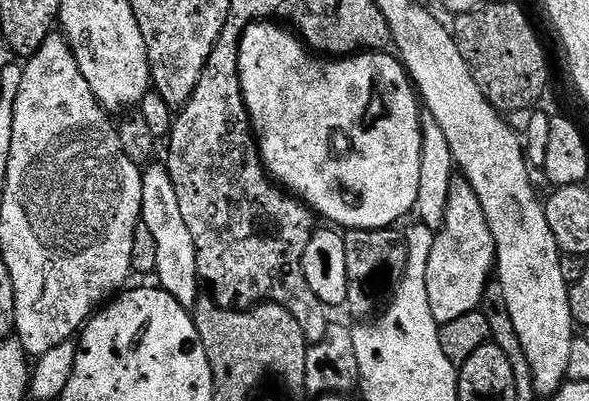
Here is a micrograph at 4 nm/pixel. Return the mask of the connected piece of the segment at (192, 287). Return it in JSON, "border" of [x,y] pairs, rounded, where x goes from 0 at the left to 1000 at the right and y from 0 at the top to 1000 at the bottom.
{"border":[[[258,404],[241,421],[243,461],[239,464],[239,556],[253,564],[265,606],[265,668],[261,676],[268,716],[309,758],[311,768],[324,773],[341,738],[341,701],[334,673],[333,613],[321,564],[309,541],[307,514],[302,511],[301,474],[287,441],[282,411]]]}

